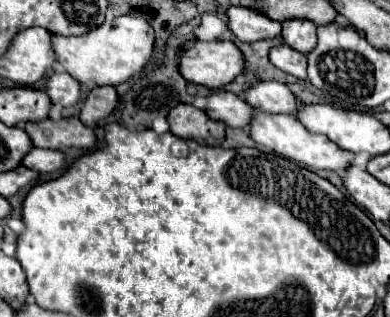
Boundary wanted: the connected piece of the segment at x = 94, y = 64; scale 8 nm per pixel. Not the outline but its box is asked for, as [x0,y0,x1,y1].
[53,16,155,86]

